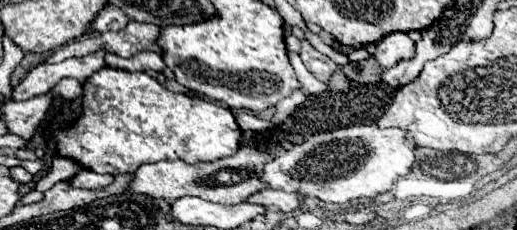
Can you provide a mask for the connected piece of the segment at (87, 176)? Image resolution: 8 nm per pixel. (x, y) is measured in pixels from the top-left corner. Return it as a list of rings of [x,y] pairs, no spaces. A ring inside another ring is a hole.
[[[77,170],[77,174],[71,178],[71,186],[73,188],[83,188],[83,190],[99,190],[99,188],[107,188],[111,186],[115,180],[115,176],[111,174],[95,174],[89,170]]]

